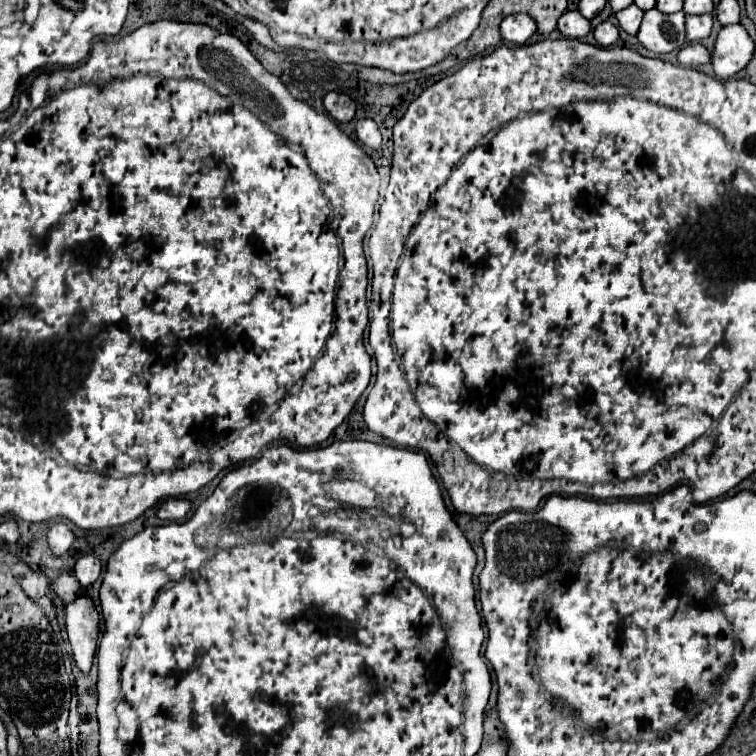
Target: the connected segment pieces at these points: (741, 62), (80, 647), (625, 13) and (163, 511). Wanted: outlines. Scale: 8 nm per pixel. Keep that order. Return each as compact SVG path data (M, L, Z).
M731 24L721 28L715 50L713 50L713 70L719 78L727 80L741 72L755 52L755 42L741 24Z
M79 594L75 602L67 604L65 616L75 664L83 674L89 674L99 640L99 612L89 596Z
M635 4L629 6L629 8L625 8L625 10L621 10L621 12L615 14L615 16L617 16L617 20L619 20L619 26L621 26L627 34L635 36L635 34L639 32L639 26L641 26L641 20L643 20L643 10L639 10Z
M171 498L163 502L157 510L157 516L161 520L183 520L191 510L191 502L185 498Z

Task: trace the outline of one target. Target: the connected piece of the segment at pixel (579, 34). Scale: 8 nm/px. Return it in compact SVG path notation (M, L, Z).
M573 10L573 12L565 12L559 18L557 28L567 38L579 38L579 40L583 40L589 34L589 30L591 30L591 22L587 18L583 18L577 10Z

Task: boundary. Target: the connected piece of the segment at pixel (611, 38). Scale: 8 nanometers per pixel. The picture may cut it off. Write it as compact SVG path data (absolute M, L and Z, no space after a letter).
M601 22L601 24L593 30L593 34L595 34L595 40L597 40L599 46L611 46L611 44L615 44L617 38L619 38L619 30L617 30L617 26L613 26L611 22Z

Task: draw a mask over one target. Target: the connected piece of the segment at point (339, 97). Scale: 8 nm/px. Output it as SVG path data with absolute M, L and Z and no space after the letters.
M329 92L323 100L327 112L337 120L337 122L351 122L355 118L355 102L345 96L345 94L337 94L337 92Z

